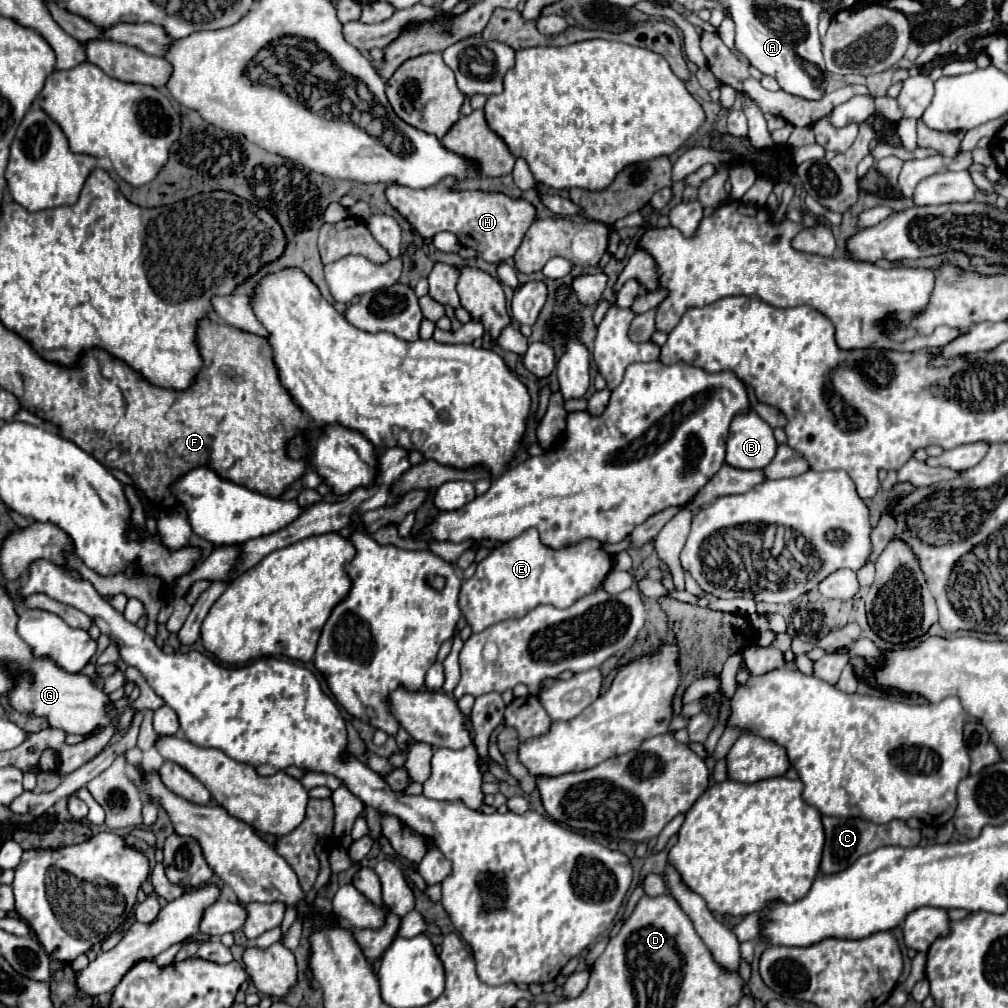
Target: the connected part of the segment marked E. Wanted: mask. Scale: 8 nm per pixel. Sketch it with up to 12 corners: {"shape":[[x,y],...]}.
{"shape":[[538,530],[496,546],[460,588],[482,632],[568,608],[614,568],[598,540],[554,550]]}

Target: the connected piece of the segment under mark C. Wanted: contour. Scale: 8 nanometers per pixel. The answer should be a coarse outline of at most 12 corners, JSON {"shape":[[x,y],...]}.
{"shape":[[822,816],[820,874],[846,870],[886,844],[918,846],[904,820]]}

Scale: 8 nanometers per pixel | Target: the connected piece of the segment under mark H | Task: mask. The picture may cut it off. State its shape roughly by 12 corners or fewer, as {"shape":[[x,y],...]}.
{"shape":[[388,184],[424,238],[448,230],[486,262],[512,258],[536,220],[528,200]]}

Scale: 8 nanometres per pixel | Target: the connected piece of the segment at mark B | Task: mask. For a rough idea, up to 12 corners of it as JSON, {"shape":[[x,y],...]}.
{"shape":[[756,412],[730,424],[726,464],[762,470],[774,458],[772,428]]}

